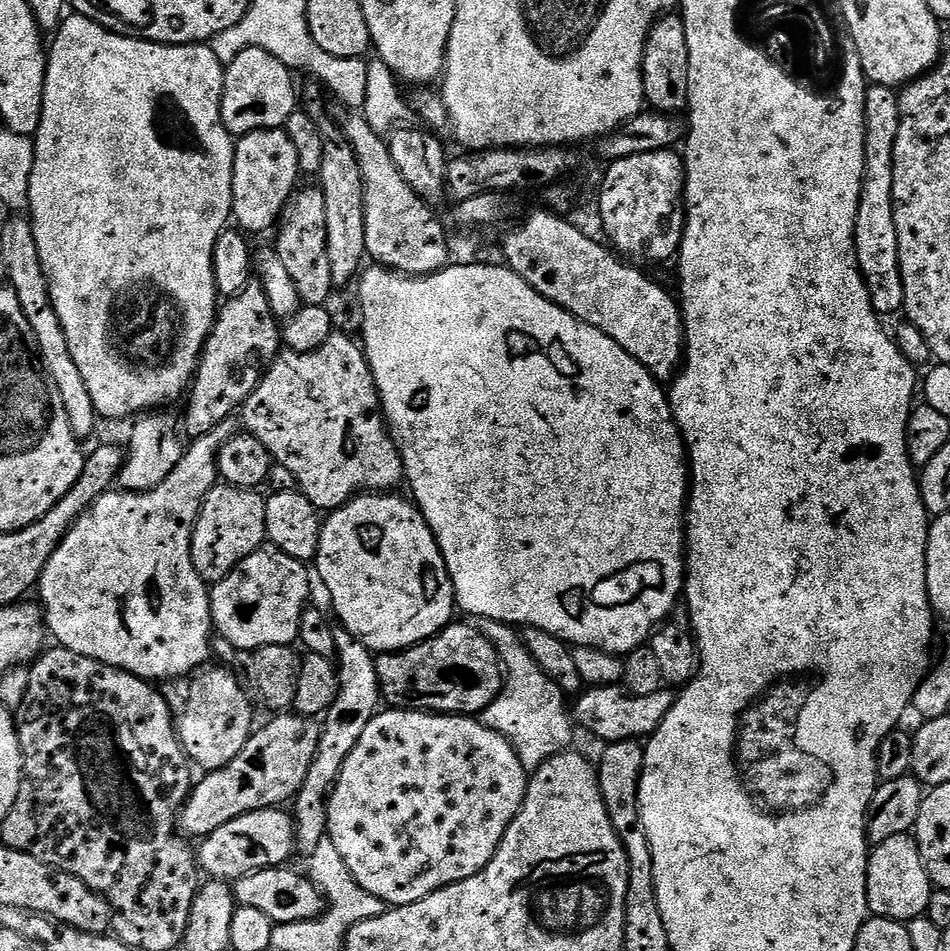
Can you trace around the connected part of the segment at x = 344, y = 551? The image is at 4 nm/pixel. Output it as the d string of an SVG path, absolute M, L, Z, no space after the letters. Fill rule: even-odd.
M357 494L352 497L348 503L343 504L341 508L329 511L326 519L323 521L320 529L320 541L318 542L318 550L316 551L316 559L314 567L320 575L320 580L324 583L324 588L328 591L328 596L332 599L331 611L336 611L335 619L349 632L354 638L358 638L358 642L362 642L366 647L371 648L373 653L381 652L401 652L404 648L409 648L415 644L421 644L423 640L429 640L431 636L436 636L442 629L447 628L453 623L454 616L452 611L457 611L456 591L452 585L450 574L446 570L446 562L442 558L442 550L436 541L436 535L430 530L430 526L426 522L426 518L420 509L416 507L411 499L403 500L400 496L392 496L396 494Z

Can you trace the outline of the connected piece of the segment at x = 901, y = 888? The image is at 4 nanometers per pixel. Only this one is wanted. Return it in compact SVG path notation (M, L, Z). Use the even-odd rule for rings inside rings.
M915 835L886 838L886 842L875 845L869 851L866 894L868 910L872 916L901 922L923 916L927 913L930 894L933 891L934 885L922 862L922 854L916 844Z

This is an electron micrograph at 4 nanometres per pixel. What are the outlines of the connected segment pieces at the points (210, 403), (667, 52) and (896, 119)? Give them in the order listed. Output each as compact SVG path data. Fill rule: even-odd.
M250 282L238 295L227 297L216 313L216 322L204 344L200 365L186 396L188 409L184 420L182 416L183 431L185 428L192 438L205 436L222 421L233 419L232 411L243 405L281 351L282 324L264 292L263 283Z
M664 14L652 23L652 29L648 32L644 43L642 78L644 98L649 109L669 114L678 114L687 109L690 50L686 46L686 26L683 16Z
M872 84L864 93L864 185L856 215L856 257L868 281L877 313L900 312L904 306L904 278L900 271L898 230L894 224L894 166L892 151L900 125L900 97L895 87Z

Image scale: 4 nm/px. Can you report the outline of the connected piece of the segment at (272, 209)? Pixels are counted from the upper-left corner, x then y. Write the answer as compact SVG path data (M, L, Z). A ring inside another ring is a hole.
M262 128L239 137L235 141L235 146L234 170L232 171L232 216L235 223L248 234L264 232L267 228L275 229L288 200L298 187L296 179L301 179L302 176L298 166L298 154L294 151L294 142L290 142L283 128Z

